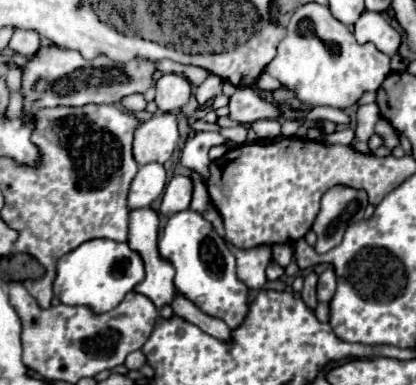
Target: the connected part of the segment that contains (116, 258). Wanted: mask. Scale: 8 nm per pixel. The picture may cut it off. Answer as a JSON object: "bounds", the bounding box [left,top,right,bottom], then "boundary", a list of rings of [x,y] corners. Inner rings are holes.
{"bounds":[52,239,144,315],"boundary":[[[90,239],[88,243],[76,247],[76,251],[70,251],[58,259],[52,289],[64,305],[86,305],[92,307],[92,311],[98,315],[116,307],[116,303],[120,303],[120,299],[124,299],[124,295],[132,291],[142,279],[144,263],[140,255],[128,247],[128,243],[112,239]]]}

